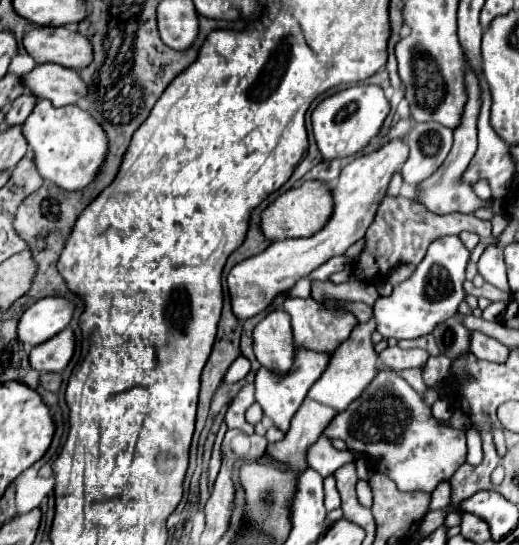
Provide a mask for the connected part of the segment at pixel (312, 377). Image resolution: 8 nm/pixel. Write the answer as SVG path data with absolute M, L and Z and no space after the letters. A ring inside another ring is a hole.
M296 347L296 355L294 355L294 365L290 367L288 373L272 373L270 369L264 369L260 367L260 371L256 373L256 401L260 403L264 415L268 415L274 425L280 429L280 431L288 431L290 427L290 421L294 417L294 413L298 411L298 407L302 405L308 389L320 379L320 375L326 371L328 367L328 361L330 361L330 353L318 353L318 351L312 351L312 349L304 349L304 347Z

